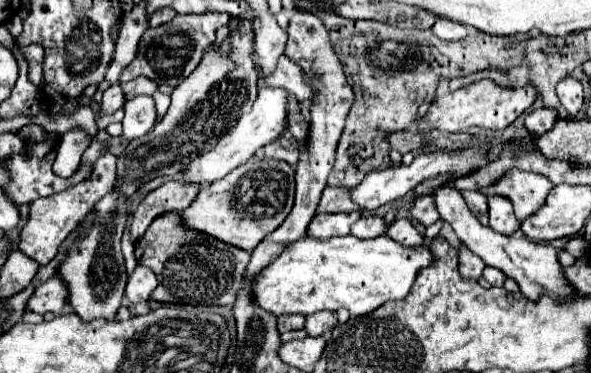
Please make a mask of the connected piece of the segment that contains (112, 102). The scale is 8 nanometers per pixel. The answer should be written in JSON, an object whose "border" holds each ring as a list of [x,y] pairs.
{"border":[[[112,84],[108,90],[104,90],[102,94],[102,102],[100,102],[100,112],[98,116],[106,116],[116,112],[118,108],[124,106],[124,94],[120,90],[120,84]]]}

